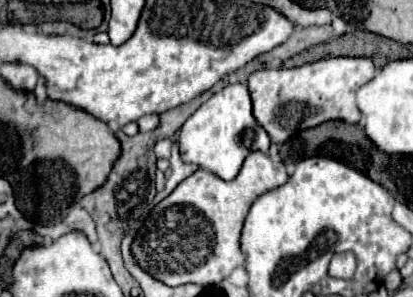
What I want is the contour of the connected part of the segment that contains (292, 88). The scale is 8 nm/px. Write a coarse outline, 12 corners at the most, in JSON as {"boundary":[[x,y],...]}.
{"boundary":[[367,57],[249,77],[253,115],[277,145],[331,119],[359,123]]}

